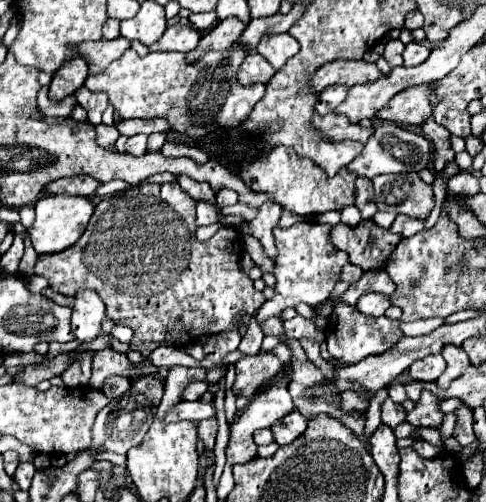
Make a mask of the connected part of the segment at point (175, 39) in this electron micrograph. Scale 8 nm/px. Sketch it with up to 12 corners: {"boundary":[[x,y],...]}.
{"boundary":[[189,25],[167,27],[153,45],[135,41],[141,57],[153,51],[187,51],[201,35]]}

